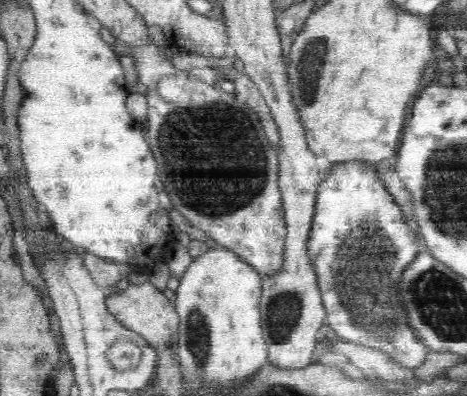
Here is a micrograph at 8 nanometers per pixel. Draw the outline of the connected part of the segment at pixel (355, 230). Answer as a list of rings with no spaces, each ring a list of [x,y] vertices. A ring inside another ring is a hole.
[[[362,163],[332,165],[332,168],[328,171],[328,177],[318,187],[315,211],[308,229],[305,259],[308,260],[308,265],[312,268],[312,272],[316,274],[318,290],[320,290],[320,305],[325,309],[324,324],[329,325],[334,330],[337,340],[364,346],[372,349],[374,352],[380,352],[380,355],[384,355],[385,359],[392,360],[392,364],[396,364],[396,367],[406,368],[408,371],[413,372],[426,361],[426,355],[430,353],[431,349],[424,343],[423,338],[419,336],[416,327],[412,327],[412,323],[410,323],[411,314],[407,312],[407,306],[404,306],[406,301],[403,301],[402,296],[402,281],[407,269],[419,259],[422,248],[415,241],[408,225],[405,224],[399,206],[394,203],[392,197],[385,191],[382,182],[377,181],[376,173],[379,169],[380,167],[372,168]]]

